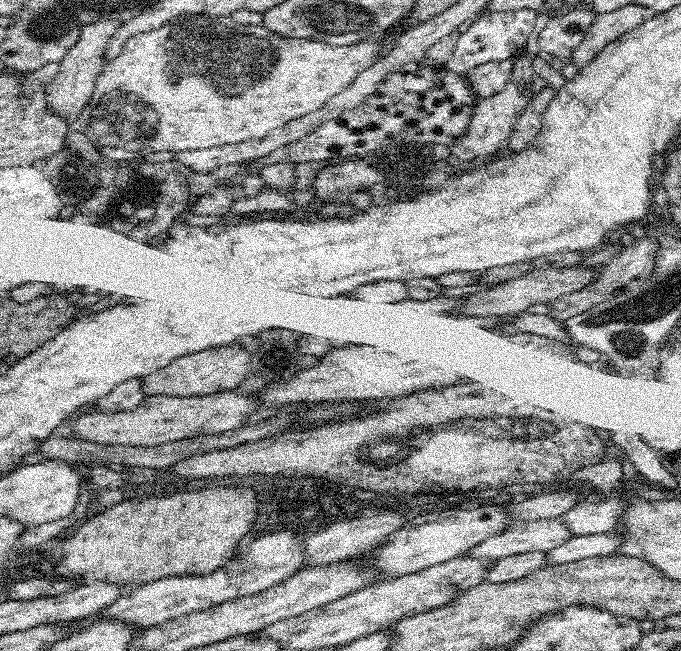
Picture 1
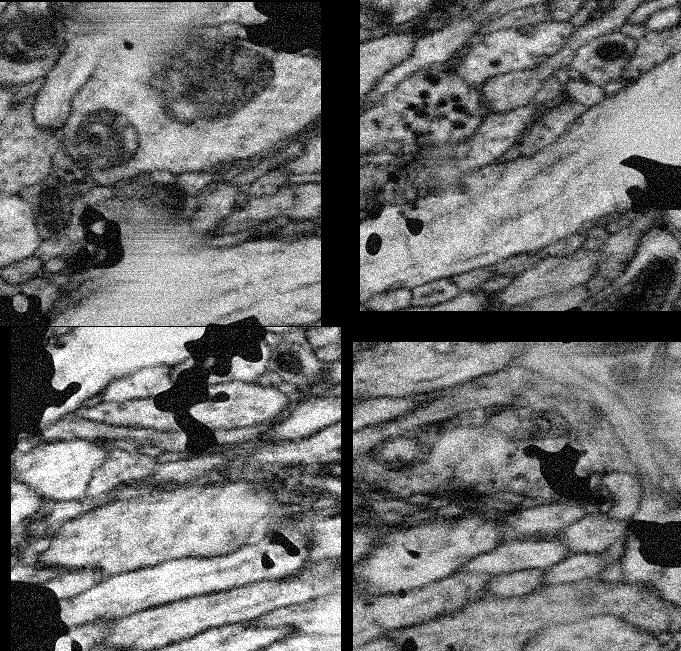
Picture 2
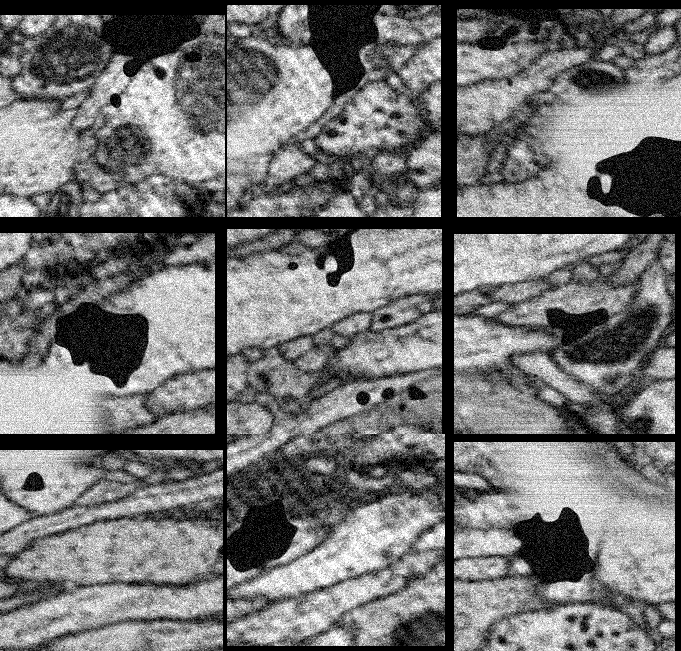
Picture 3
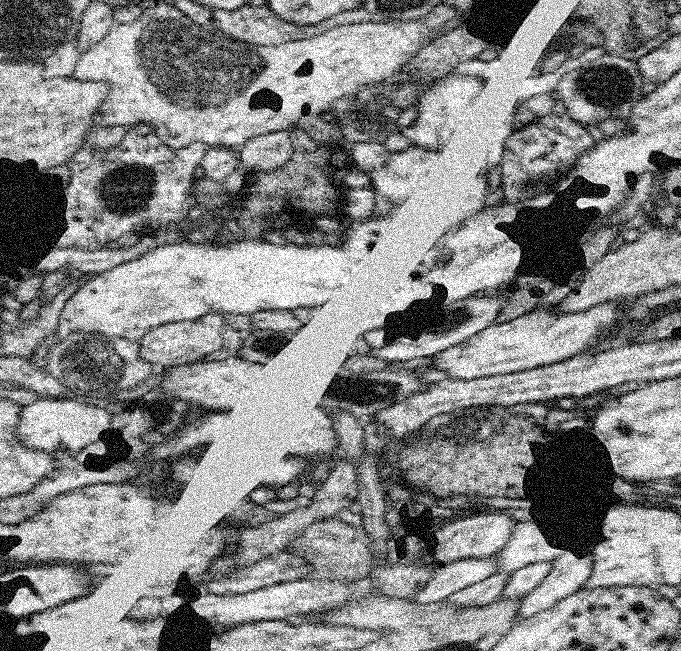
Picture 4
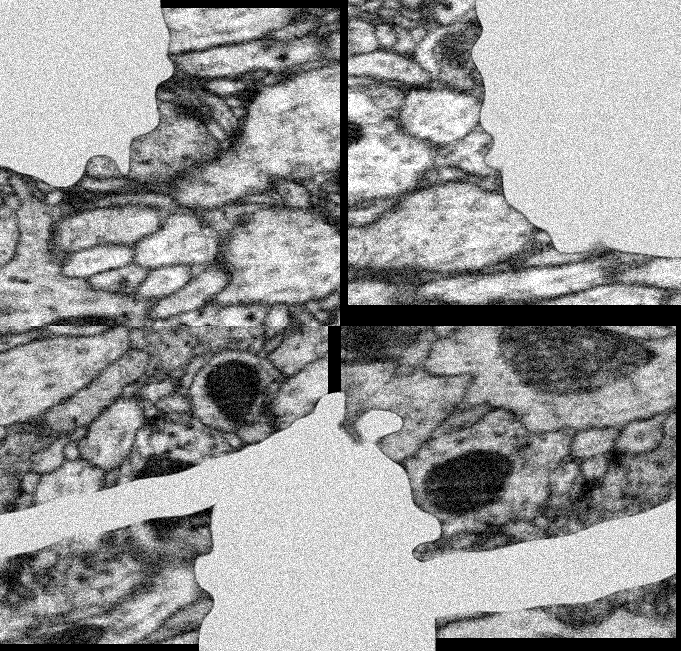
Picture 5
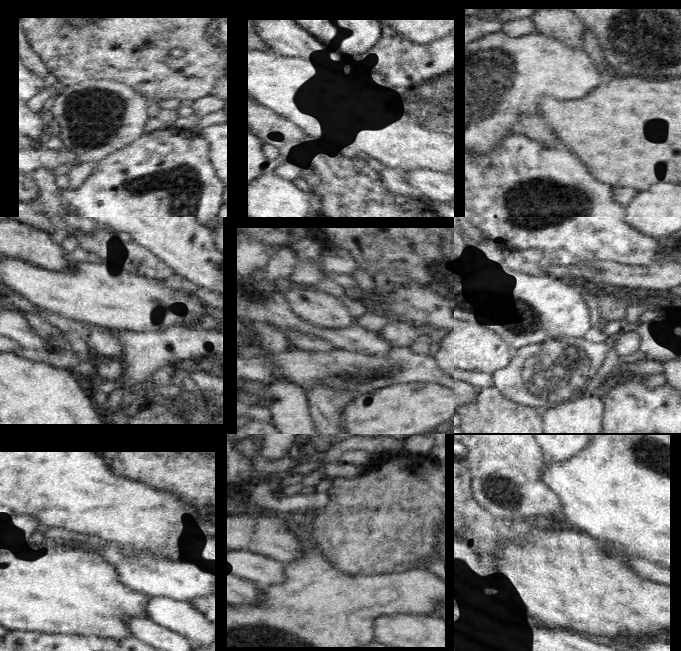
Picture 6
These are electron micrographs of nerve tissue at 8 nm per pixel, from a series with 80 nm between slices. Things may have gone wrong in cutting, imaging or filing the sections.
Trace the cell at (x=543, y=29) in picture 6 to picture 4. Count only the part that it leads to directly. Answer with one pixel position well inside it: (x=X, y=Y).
(x=98, y=20)

